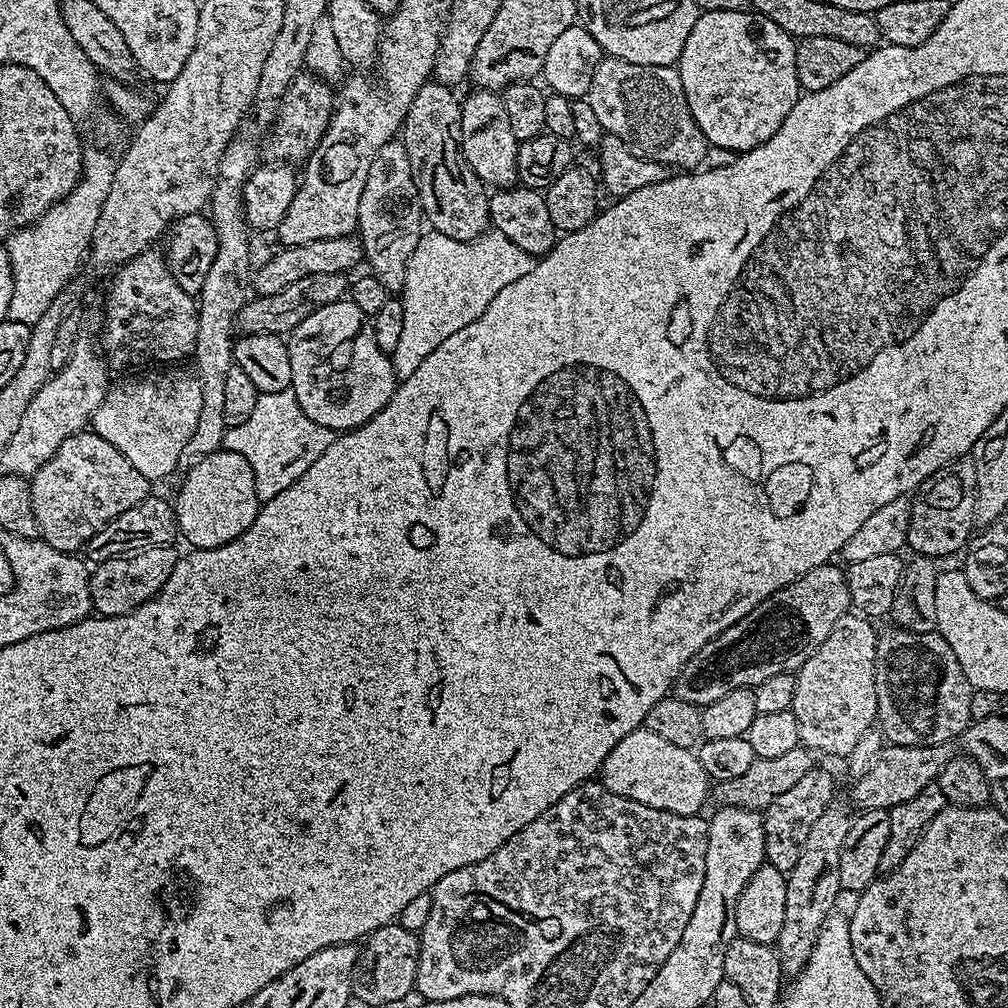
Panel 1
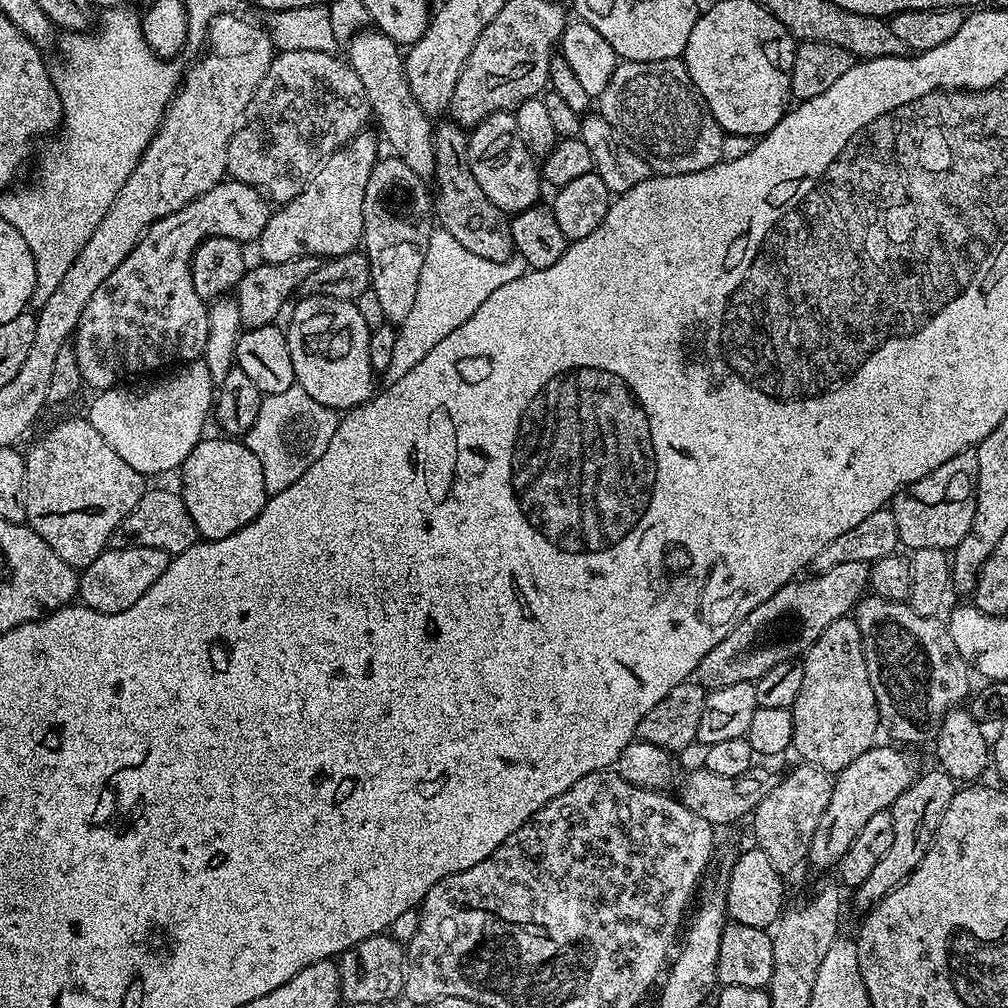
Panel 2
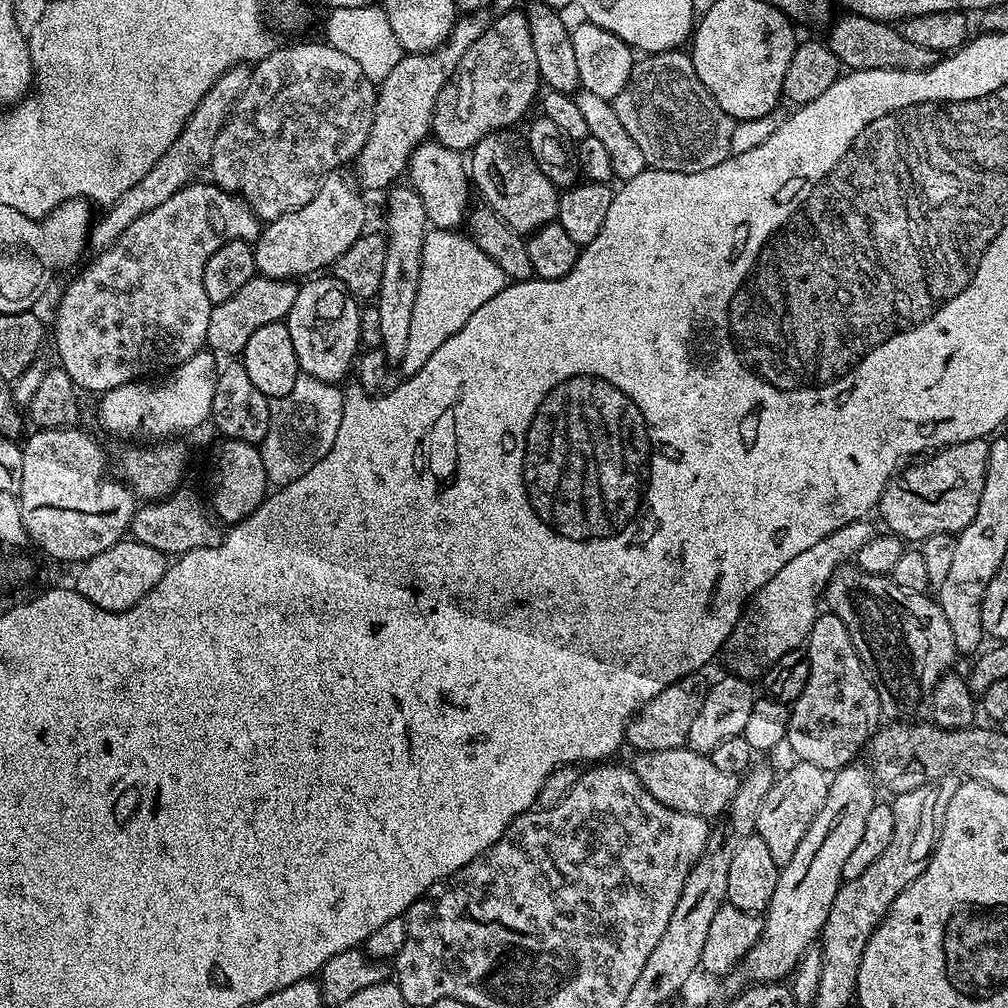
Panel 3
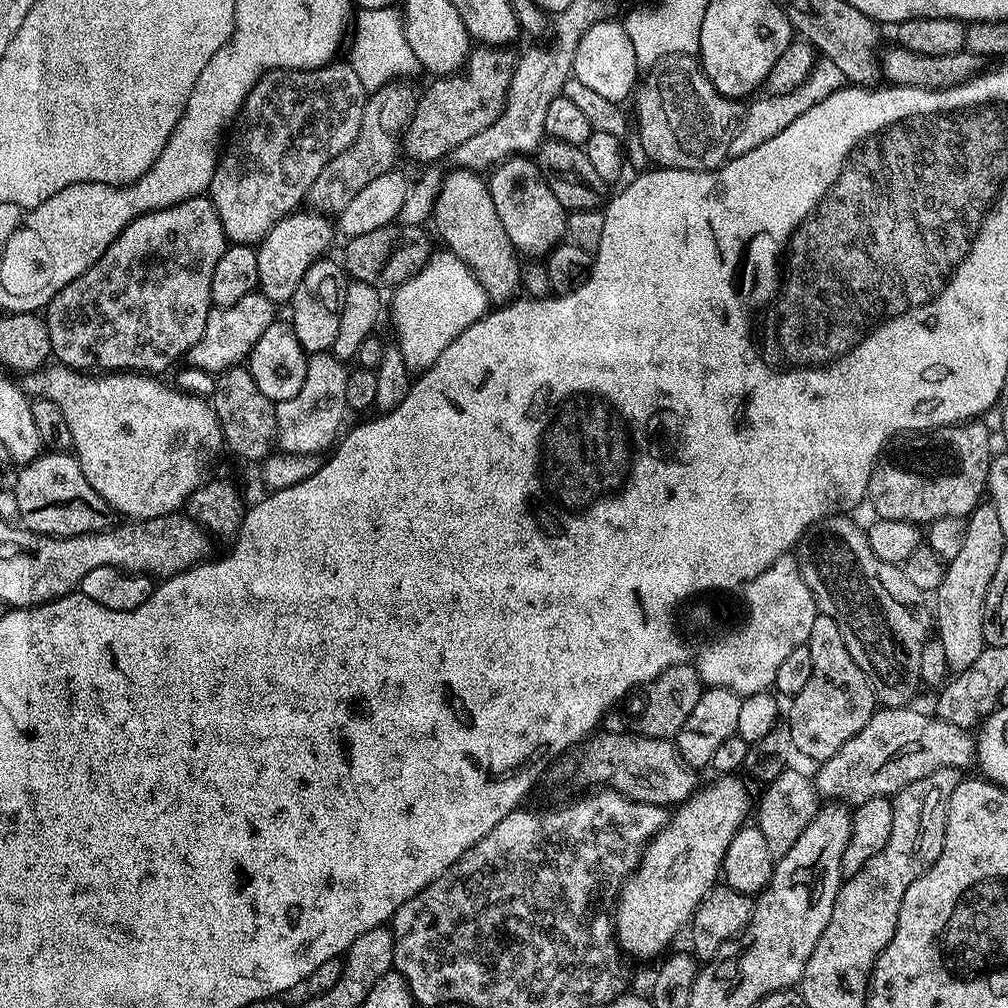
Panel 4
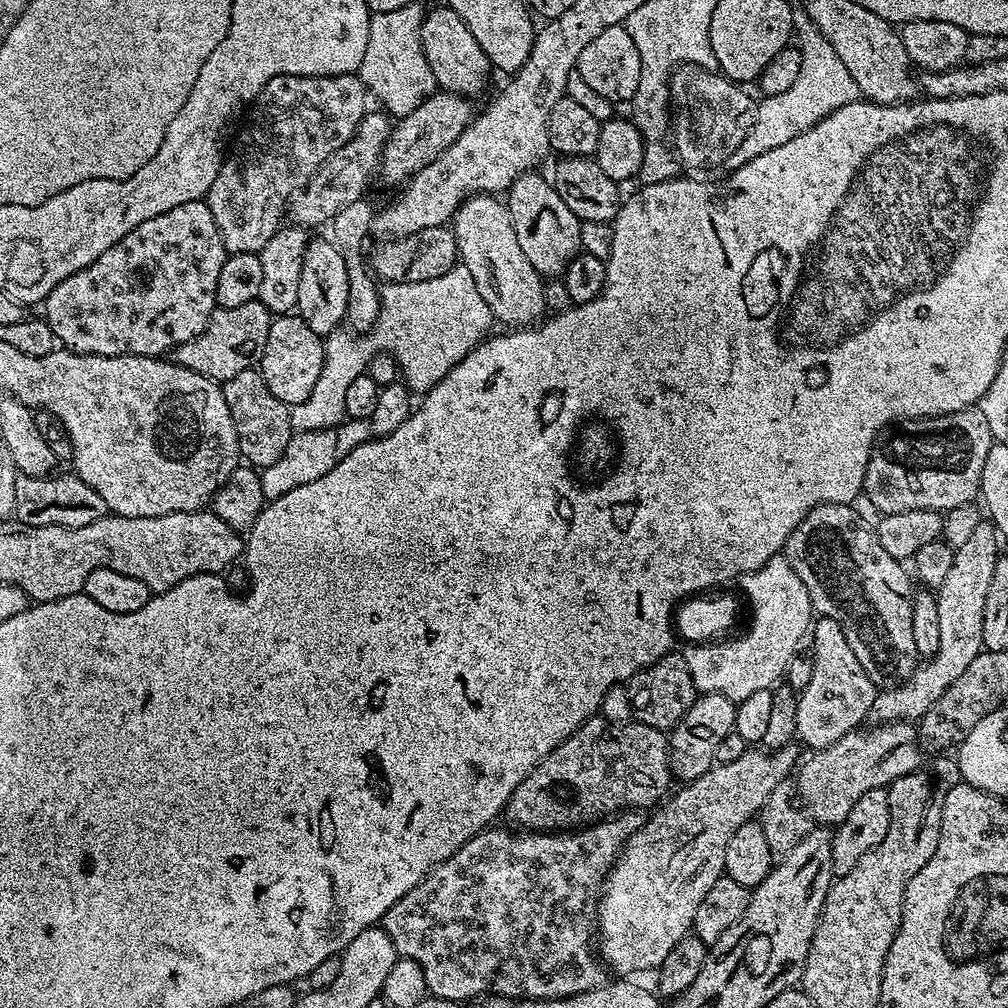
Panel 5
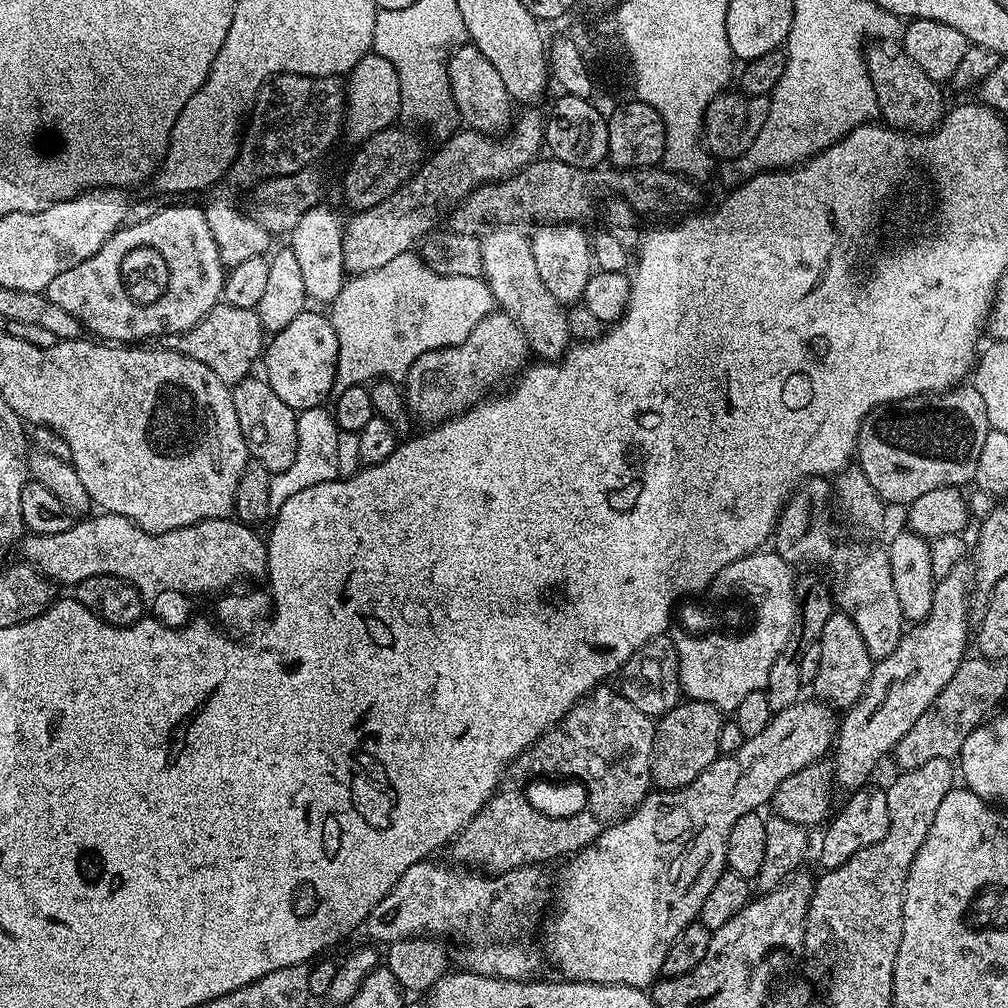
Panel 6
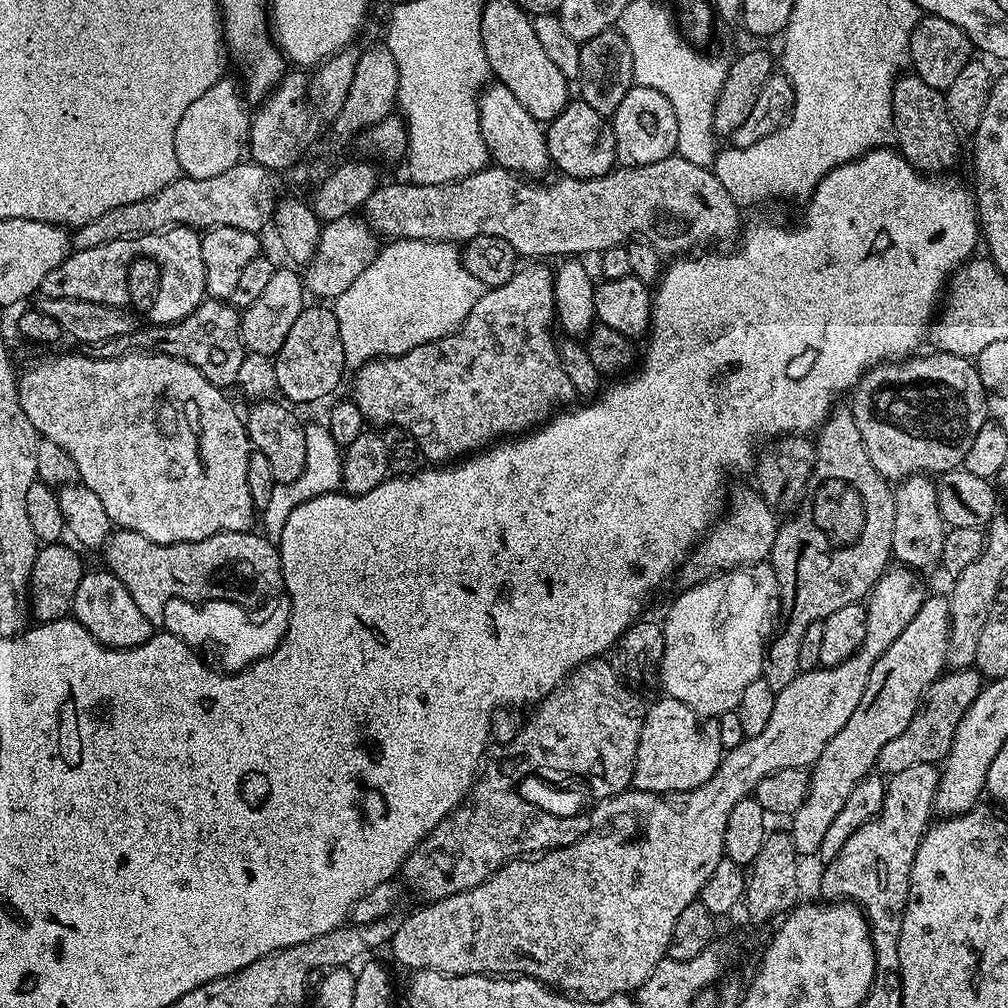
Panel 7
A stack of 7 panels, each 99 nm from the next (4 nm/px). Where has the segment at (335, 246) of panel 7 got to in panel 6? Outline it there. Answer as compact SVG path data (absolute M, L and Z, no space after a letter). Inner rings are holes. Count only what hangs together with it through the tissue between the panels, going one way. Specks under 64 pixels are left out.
M530 110L521 111L524 112L521 116L519 113L514 131L499 138L471 130L454 133L437 150L436 156L429 155L408 179L407 184L390 194L386 202L378 202L378 206L356 212L353 220L347 221L344 233L345 273L361 276L370 270L386 266L386 262L398 258L398 254L413 251L437 227L436 208L455 206L474 189L515 176L537 159L545 147L542 116L526 111Z

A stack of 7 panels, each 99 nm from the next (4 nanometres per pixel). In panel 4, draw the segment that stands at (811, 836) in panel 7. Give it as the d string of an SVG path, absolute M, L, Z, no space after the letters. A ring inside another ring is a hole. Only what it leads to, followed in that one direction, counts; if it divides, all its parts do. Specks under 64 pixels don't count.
M991 502L977 504L966 517L962 548L946 564L942 582L934 593L934 624L938 629L938 638L946 650L946 662L953 673L969 668L986 647L982 634L984 599L990 586L990 578L994 578L994 569L1005 551L1006 537L1002 534L998 510Z

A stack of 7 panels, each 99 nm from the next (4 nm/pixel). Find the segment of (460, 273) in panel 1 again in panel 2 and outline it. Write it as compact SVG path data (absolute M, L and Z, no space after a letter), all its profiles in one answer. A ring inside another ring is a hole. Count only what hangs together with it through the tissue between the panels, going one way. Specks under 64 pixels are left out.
M443 230L433 231L430 246L426 246L426 262L422 262L422 274L418 278L418 294L414 297L414 307L410 314L398 325L394 354L390 357L390 366L386 373L388 384L398 382L398 378L410 374L446 334L458 330L506 282L514 282L514 278L524 275L526 265L524 260L513 255L506 262L490 262L490 258L478 258L478 254L470 254L466 246Z

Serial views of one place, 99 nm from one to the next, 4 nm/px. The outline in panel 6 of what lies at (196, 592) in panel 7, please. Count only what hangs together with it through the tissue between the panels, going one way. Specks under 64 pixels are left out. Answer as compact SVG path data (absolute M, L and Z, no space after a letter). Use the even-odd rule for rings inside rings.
M113 512L96 515L100 516L89 515L84 518L89 520L84 520L81 524L80 521L73 523L71 528L58 534L25 535L22 540L23 559L60 586L75 586L91 576L113 576L133 584L145 598L153 598L164 590L182 591L187 594L220 594L239 585L239 580L244 580L247 576L263 577L268 571L268 545L265 537L259 536L255 527L242 524L235 518L214 518L198 522L194 526L182 526L178 530L147 532L130 518L122 518Z

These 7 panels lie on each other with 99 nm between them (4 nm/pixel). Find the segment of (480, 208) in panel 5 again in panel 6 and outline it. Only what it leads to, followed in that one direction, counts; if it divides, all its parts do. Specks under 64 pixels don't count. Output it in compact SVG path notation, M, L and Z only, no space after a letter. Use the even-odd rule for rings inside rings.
M496 226L483 233L480 240L482 279L492 292L495 307L514 318L528 340L529 349L535 355L537 352L541 361L555 362L570 347L566 308L557 302L550 290L546 290L538 275L538 265L534 263L529 237L525 233L523 236L518 229L516 226Z

